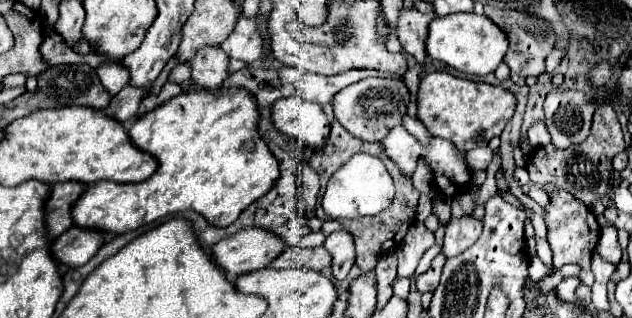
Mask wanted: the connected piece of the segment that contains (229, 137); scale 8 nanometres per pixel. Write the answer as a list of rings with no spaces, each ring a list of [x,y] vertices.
[[[225,86],[217,90],[183,92],[167,100],[165,104],[153,108],[151,112],[143,114],[141,118],[137,118],[133,126],[129,128],[129,136],[137,148],[157,158],[159,162],[157,172],[151,178],[137,184],[103,182],[103,186],[89,186],[85,194],[81,196],[81,200],[75,202],[73,206],[73,220],[77,226],[71,226],[65,234],[61,234],[61,238],[53,240],[51,252],[55,260],[67,266],[83,266],[103,246],[105,232],[123,234],[139,226],[151,224],[157,218],[185,212],[185,210],[195,210],[203,214],[209,220],[209,224],[219,226],[219,228],[229,226],[229,222],[235,222],[237,216],[251,202],[255,202],[269,188],[273,188],[273,180],[279,178],[279,162],[277,158],[273,158],[265,140],[259,136],[257,122],[259,122],[259,106],[253,94],[245,88],[225,90]]]

